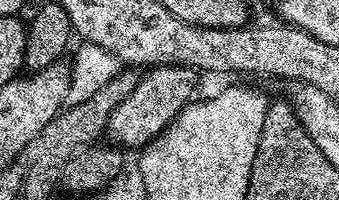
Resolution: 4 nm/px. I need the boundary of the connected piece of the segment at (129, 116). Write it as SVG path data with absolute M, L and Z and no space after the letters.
M152 66L141 77L134 92L130 92L130 96L126 96L126 100L122 100L122 104L114 108L108 118L107 137L112 137L113 139L109 139L121 147L138 145L137 147L143 148L149 142L155 142L164 133L165 128L176 119L180 109L193 101L196 77L197 71L189 66Z

